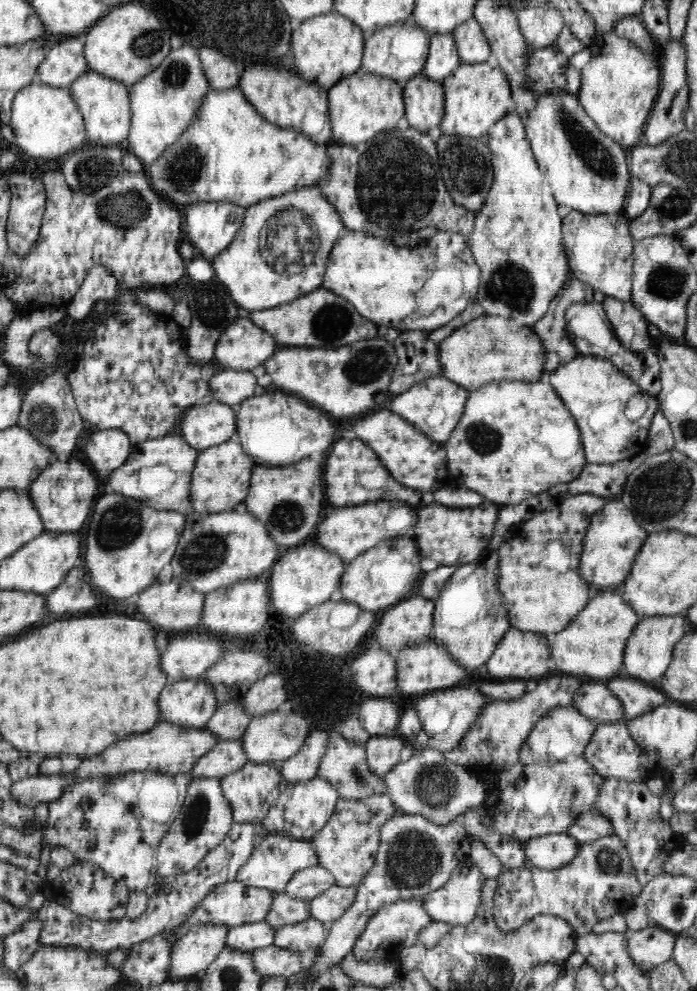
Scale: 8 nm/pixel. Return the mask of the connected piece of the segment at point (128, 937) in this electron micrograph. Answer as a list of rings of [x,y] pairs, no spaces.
[[[262,819],[255,821],[233,823],[228,836],[213,848],[191,871],[162,877],[157,875],[153,882],[145,888],[147,894],[147,909],[142,916],[132,920],[92,920],[58,904],[50,895],[37,911],[37,917],[42,921],[40,946],[69,947],[74,945],[86,951],[94,951],[100,955],[111,955],[116,949],[130,948],[132,945],[144,942],[153,936],[160,935],[164,930],[178,928],[184,920],[190,918],[196,906],[204,900],[216,885],[236,881],[239,868],[250,858],[252,850],[260,840],[269,834],[262,825]]]

